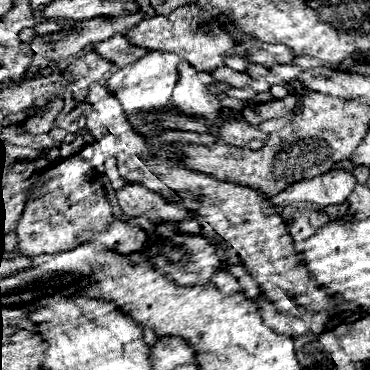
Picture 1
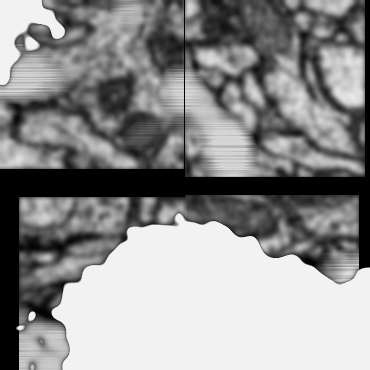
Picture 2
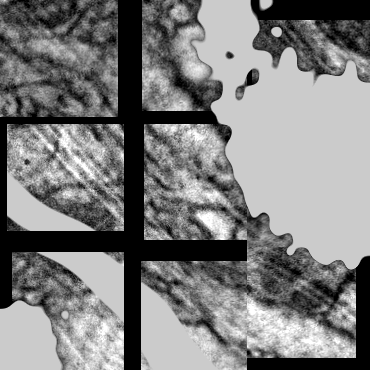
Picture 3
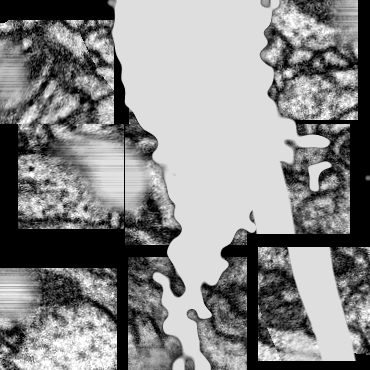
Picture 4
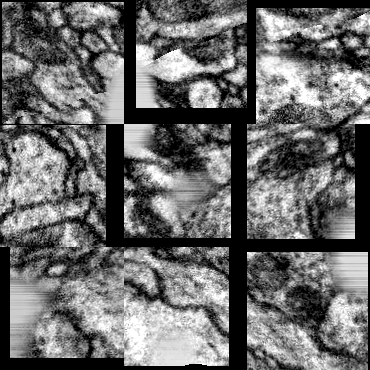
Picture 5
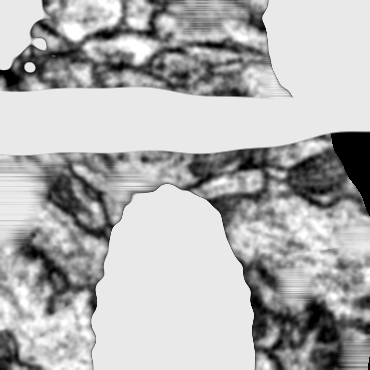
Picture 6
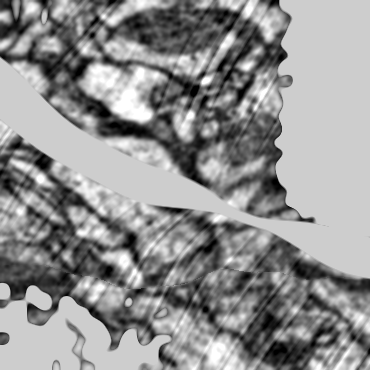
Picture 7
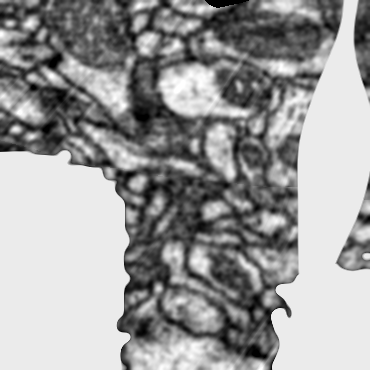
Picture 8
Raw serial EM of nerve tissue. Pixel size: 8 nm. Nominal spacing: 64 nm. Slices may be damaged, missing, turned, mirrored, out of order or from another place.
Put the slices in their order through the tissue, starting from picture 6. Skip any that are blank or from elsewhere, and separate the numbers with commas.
6, 1, 4, 7, 3, 5, 2, 8

